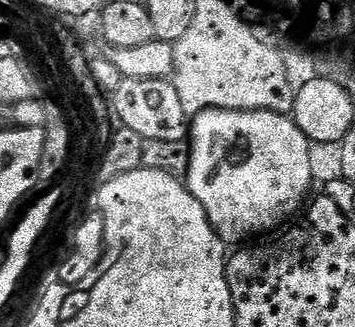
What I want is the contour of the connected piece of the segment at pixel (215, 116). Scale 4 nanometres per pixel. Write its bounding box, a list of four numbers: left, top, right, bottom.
[185,110,313,244]

